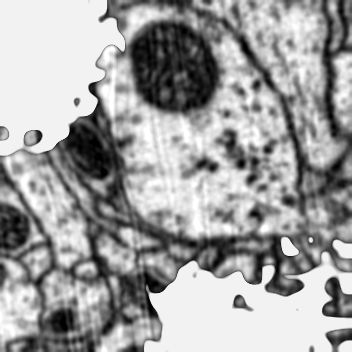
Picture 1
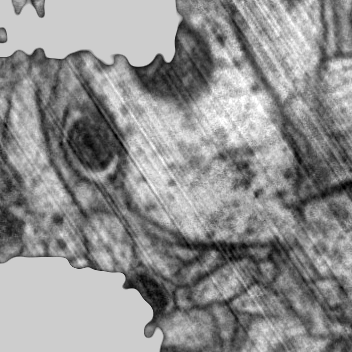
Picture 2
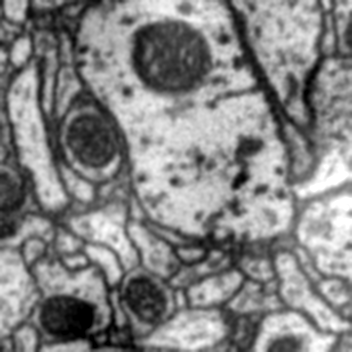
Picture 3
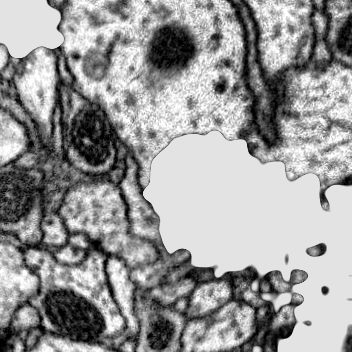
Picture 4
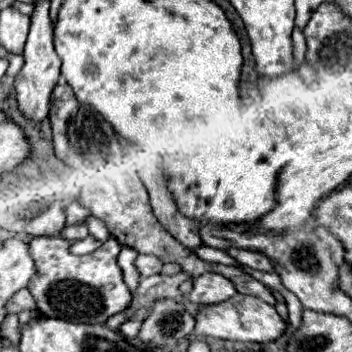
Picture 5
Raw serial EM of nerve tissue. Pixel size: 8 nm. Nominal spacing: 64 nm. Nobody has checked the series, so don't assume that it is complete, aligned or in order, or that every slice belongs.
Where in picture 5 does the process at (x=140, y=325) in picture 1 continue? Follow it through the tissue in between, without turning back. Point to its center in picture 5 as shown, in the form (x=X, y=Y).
(x=251, y=319)

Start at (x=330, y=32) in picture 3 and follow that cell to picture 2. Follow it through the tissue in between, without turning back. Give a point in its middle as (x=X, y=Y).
(x=331, y=45)

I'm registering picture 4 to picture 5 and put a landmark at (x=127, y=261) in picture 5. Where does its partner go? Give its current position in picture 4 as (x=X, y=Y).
(x=114, y=274)

